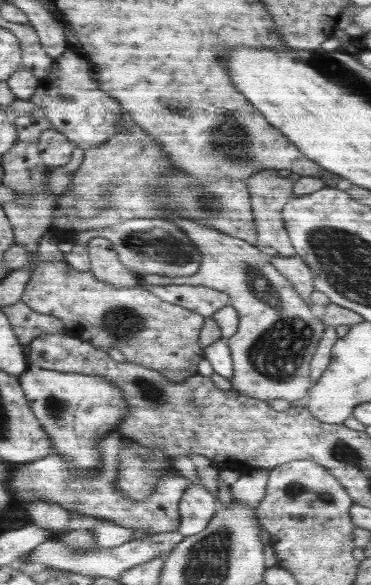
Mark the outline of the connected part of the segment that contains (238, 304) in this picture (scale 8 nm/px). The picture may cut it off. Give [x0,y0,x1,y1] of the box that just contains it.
[144,213,325,404]

